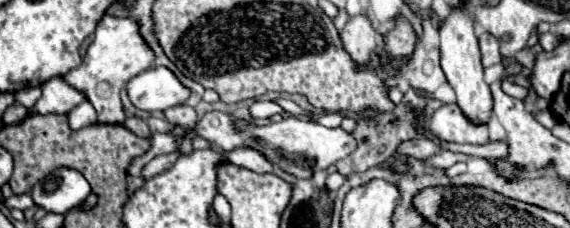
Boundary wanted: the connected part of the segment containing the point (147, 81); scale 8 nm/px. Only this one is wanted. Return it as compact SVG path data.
M148 68L128 82L130 102L146 112L168 110L182 104L190 90L184 88L168 68Z

